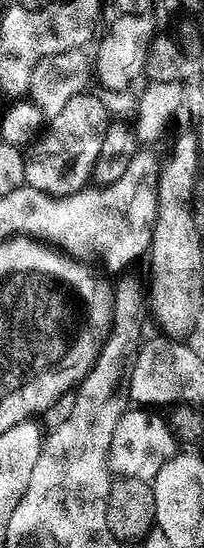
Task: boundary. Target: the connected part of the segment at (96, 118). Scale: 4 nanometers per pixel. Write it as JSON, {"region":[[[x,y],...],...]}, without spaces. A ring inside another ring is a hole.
{"region":[[[86,93],[67,101],[67,105],[63,105],[63,109],[48,120],[49,128],[47,123],[36,142],[28,148],[25,157],[26,184],[49,195],[73,195],[82,190],[90,182],[110,122],[109,111],[97,95]]]}

